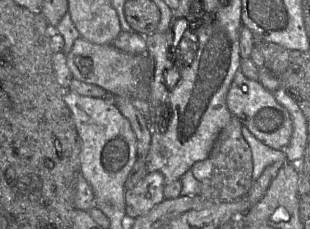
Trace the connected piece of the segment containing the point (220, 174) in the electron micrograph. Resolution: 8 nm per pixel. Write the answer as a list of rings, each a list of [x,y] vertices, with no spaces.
[[[232,117],[214,143],[209,156],[213,164],[213,172],[210,178],[201,182],[200,188],[200,195],[208,203],[232,202],[245,196],[252,186],[252,152],[242,135],[242,127],[240,120]]]

